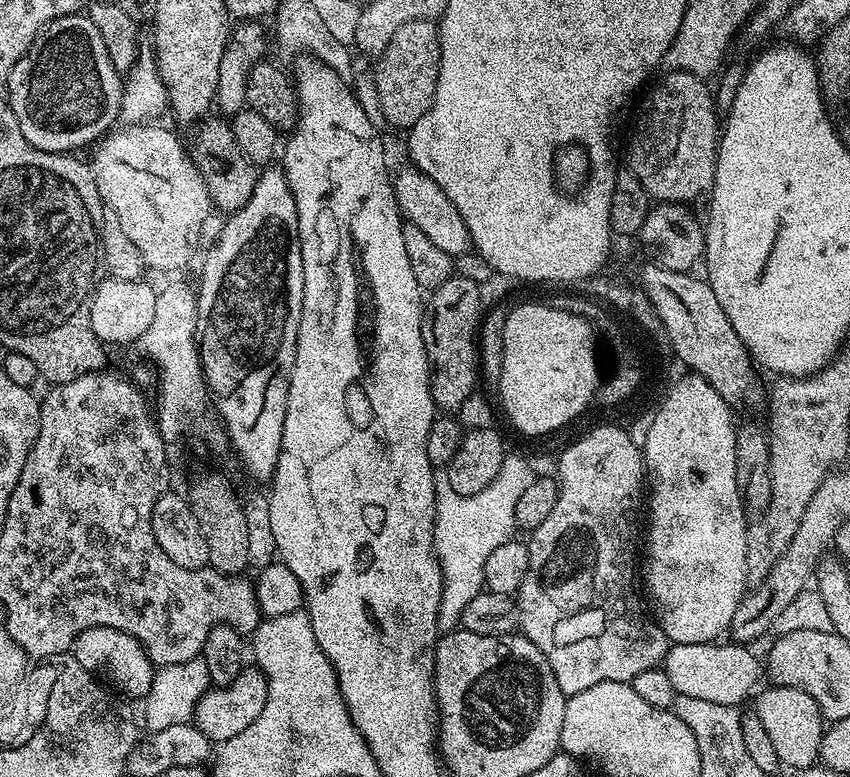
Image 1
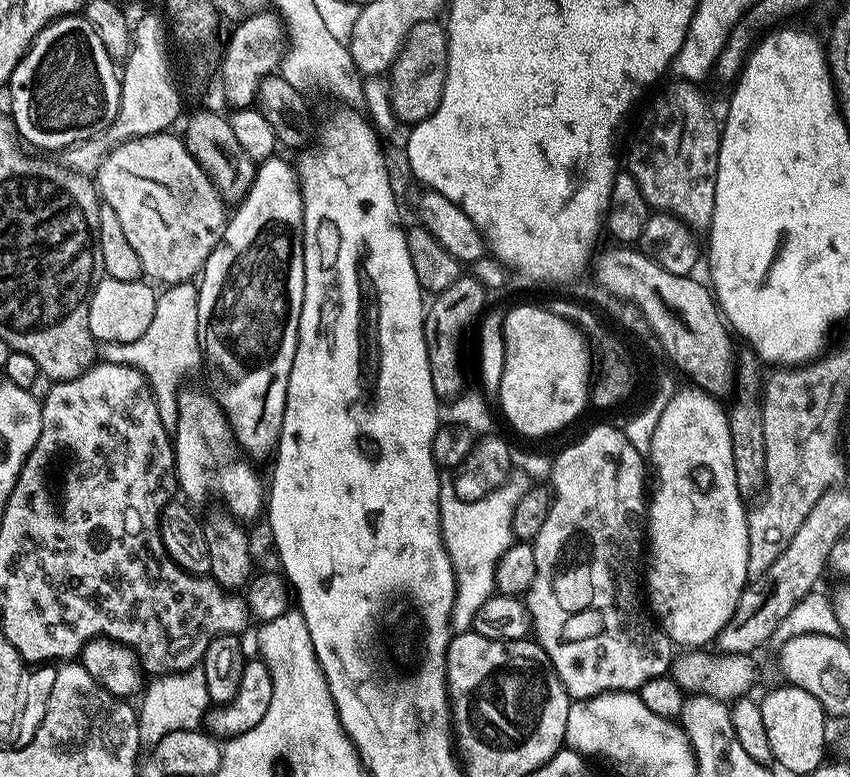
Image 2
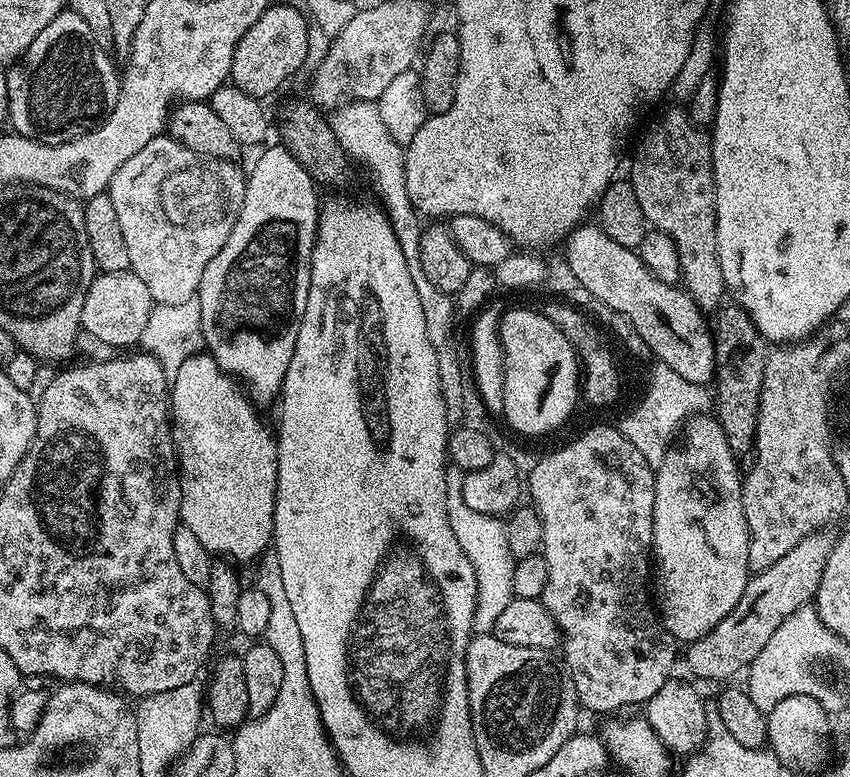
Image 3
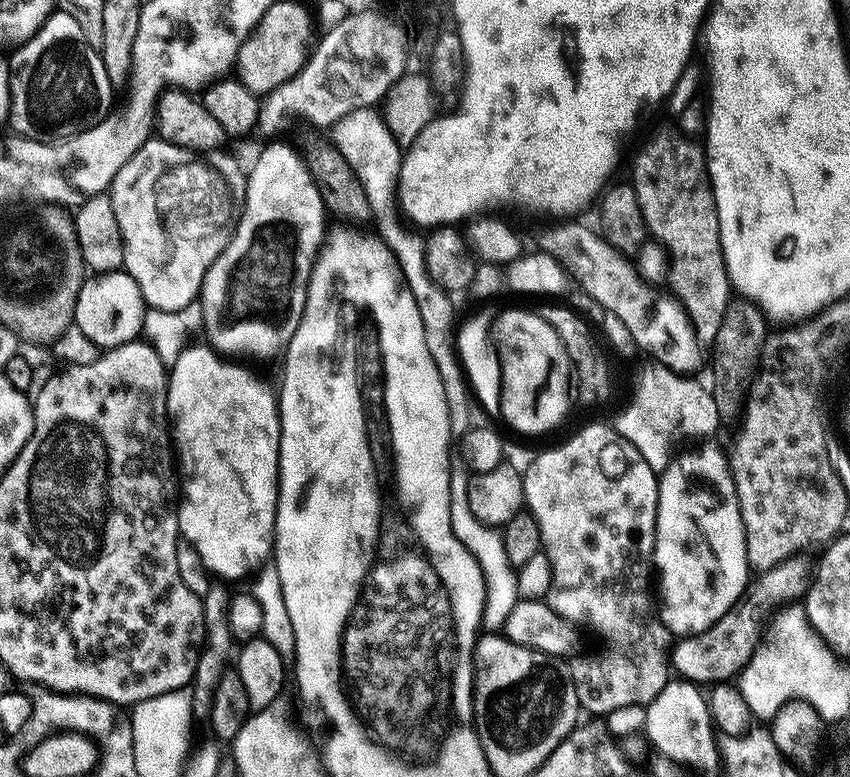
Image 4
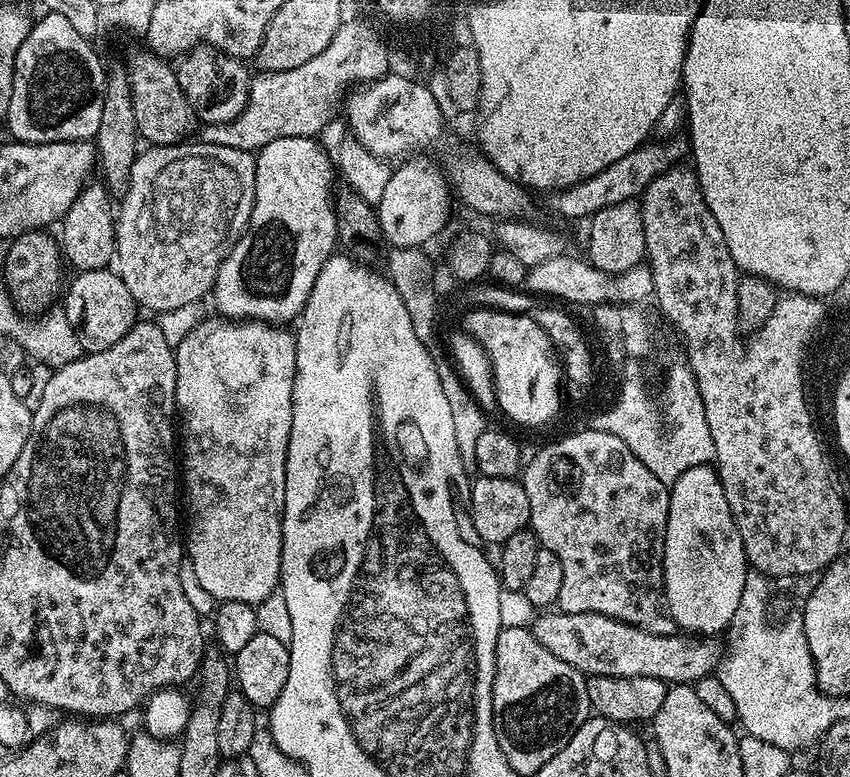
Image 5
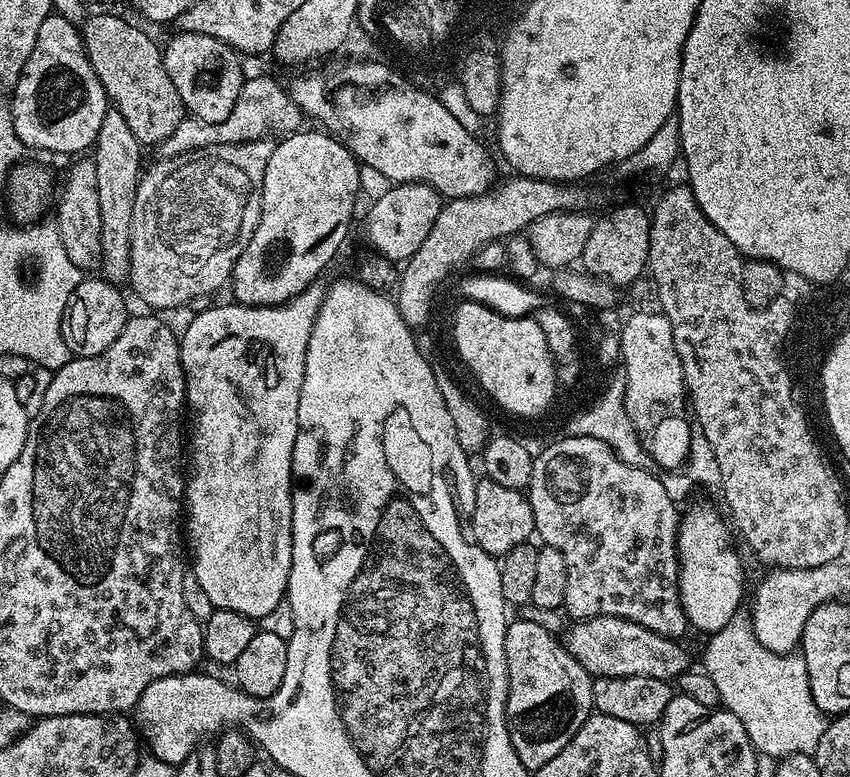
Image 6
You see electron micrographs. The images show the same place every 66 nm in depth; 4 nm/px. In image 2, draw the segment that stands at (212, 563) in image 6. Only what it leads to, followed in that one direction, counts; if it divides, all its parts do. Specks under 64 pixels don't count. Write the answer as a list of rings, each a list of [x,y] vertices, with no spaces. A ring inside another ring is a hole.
[[[181,387],[177,394],[178,420],[174,433],[174,447],[176,449],[176,482],[181,493],[189,496],[187,499],[204,500],[208,492],[217,496],[234,515],[235,519],[252,520],[256,515],[261,515],[266,504],[266,484],[260,481],[258,473],[252,469],[251,459],[243,460],[242,449],[236,442],[236,435],[232,432],[232,423],[228,421],[228,415],[224,413],[215,395],[211,391],[199,392],[196,388]]]

